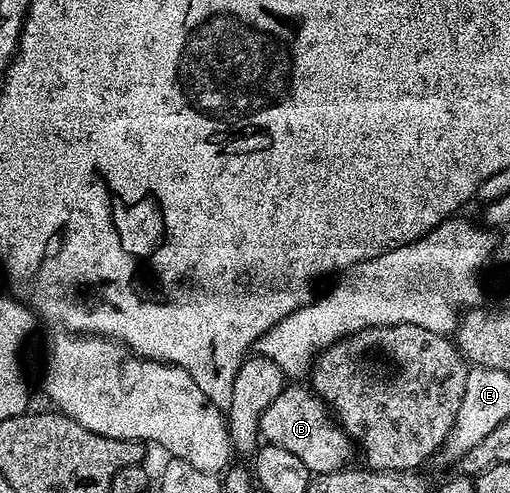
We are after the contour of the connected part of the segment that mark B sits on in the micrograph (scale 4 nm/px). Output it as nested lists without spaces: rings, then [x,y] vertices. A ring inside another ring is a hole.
[[[287,385],[278,397],[275,397],[271,405],[263,411],[260,417],[260,433],[265,443],[279,445],[289,453],[303,461],[310,474],[314,476],[344,470],[350,459],[354,446],[348,435],[342,430],[340,424],[329,414],[328,407],[318,396],[310,390],[304,391],[301,385]]]

